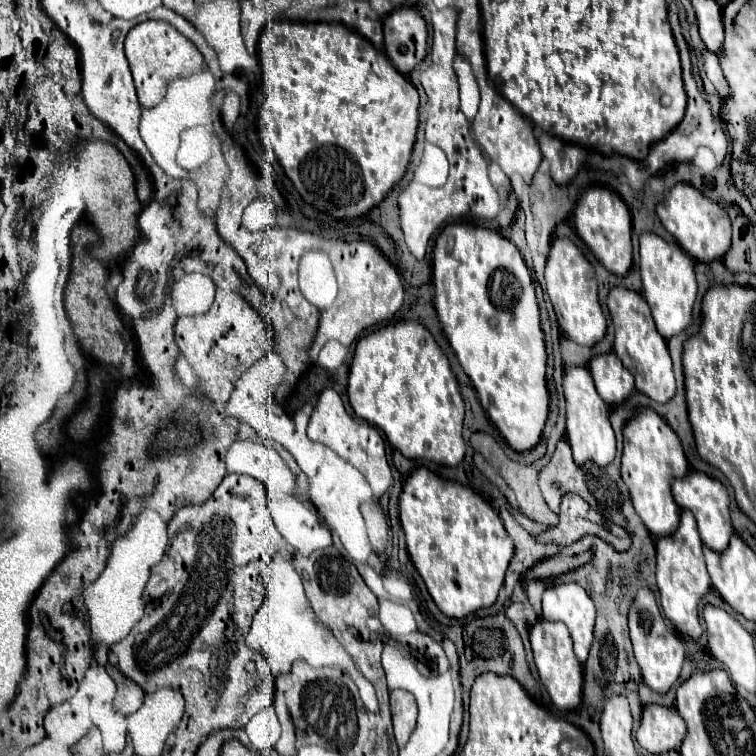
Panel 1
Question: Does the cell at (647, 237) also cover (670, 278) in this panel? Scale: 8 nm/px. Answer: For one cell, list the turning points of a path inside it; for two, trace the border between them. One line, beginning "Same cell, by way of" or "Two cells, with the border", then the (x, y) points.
Same cell, by way of (655, 265)

